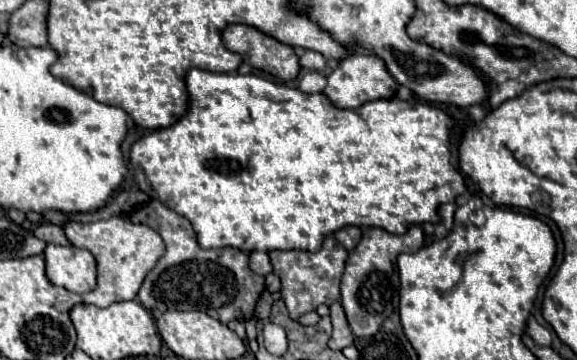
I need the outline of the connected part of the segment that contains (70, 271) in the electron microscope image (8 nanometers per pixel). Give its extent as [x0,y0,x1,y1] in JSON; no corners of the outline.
[45,246,95,294]

